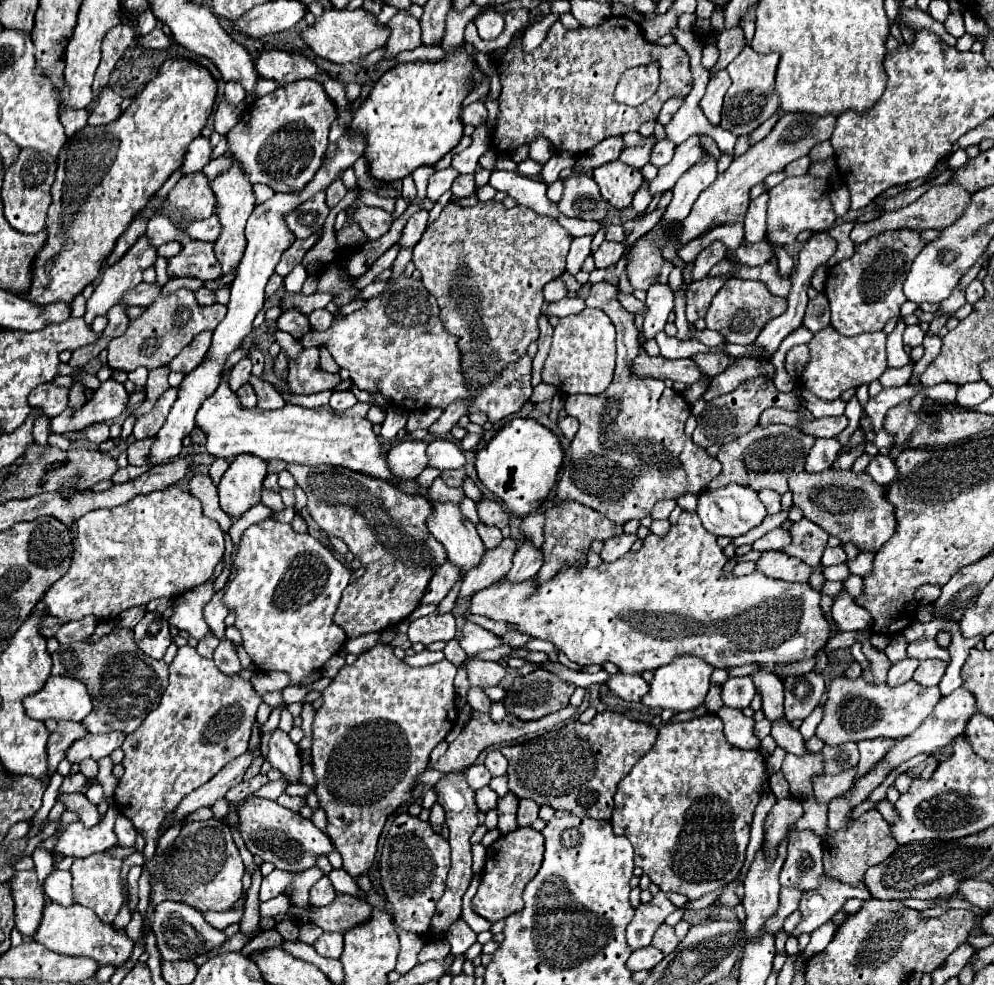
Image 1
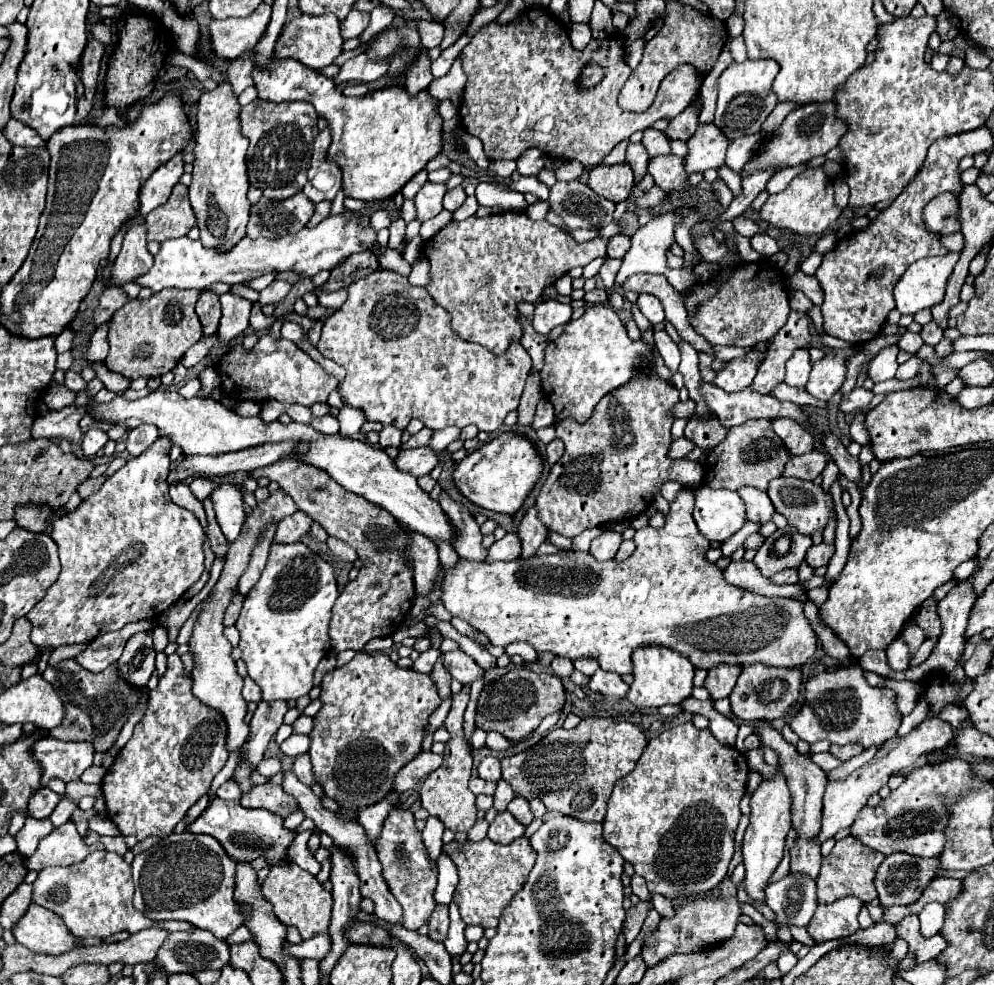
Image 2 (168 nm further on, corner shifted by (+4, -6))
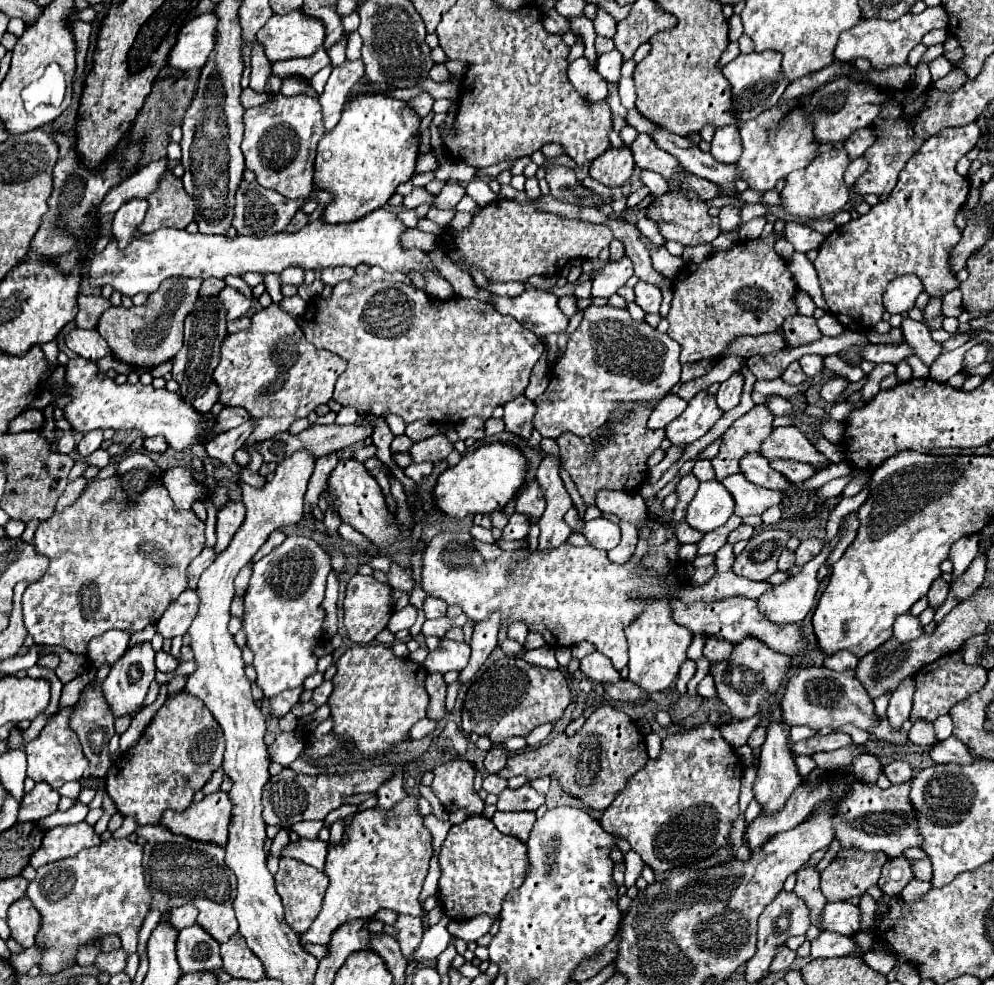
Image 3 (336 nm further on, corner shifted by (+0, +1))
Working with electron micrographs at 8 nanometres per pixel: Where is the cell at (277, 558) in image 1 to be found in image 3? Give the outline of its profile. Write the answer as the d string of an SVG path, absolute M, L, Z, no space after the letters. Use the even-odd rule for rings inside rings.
M288 536L276 550L254 564L254 576L244 596L244 632L248 648L254 652L254 668L258 672L256 684L266 698L302 686L304 680L316 672L318 656L314 654L314 648L322 642L322 624L326 618L322 600L330 570L330 554L316 540L306 536Z

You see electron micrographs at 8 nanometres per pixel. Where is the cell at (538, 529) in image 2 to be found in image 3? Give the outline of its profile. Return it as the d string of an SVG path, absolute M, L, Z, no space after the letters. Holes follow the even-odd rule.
M536 482L526 486L522 490L522 494L516 498L516 512L524 514L530 520L530 524L538 524L538 520L544 514L544 498L542 498L542 490Z

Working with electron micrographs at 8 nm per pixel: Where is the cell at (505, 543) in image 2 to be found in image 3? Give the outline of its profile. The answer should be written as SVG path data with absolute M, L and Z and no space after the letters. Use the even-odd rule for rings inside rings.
M514 514L506 528L502 530L502 540L520 540L520 538L526 538L528 536L528 528L530 528L530 522L526 518L522 518L522 514Z

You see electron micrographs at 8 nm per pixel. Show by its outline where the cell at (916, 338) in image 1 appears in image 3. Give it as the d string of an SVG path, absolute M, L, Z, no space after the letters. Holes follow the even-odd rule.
M904 318L904 320L902 320L902 332L904 332L906 344L914 350L914 354L916 354L926 366L932 366L932 362L940 356L942 346L932 340L930 330L926 328L926 324L916 322L916 320L912 320L912 318Z

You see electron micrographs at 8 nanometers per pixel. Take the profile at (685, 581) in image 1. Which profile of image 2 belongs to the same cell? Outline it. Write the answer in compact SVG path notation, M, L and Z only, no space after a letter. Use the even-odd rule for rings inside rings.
M682 487L676 495L676 499L670 503L670 511L666 515L666 523L662 529L652 529L650 525L638 529L634 533L634 543L636 543L636 551L632 557L628 557L626 561L618 563L614 559L610 561L596 561L590 553L584 553L584 551L558 551L554 555L540 555L540 557L530 557L530 561L518 557L514 561L494 561L494 563L476 563L476 561L466 561L464 557L458 559L458 563L450 569L444 571L444 577L440 581L440 589L442 589L442 603L444 607L468 621L476 631L488 635L488 641L492 645L500 645L500 647L506 647L514 641L526 641L530 643L536 651L552 651L554 655L558 657L568 657L568 659L578 659L578 657L592 657L600 663L602 669L606 671L612 671L612 673L618 673L618 675L630 675L632 673L632 661L630 661L630 655L632 651L636 649L636 645L666 645L670 649L676 649L680 651L684 657L688 657L692 661L694 667L700 667L700 669L710 669L718 663L728 663L728 665L744 665L744 663L756 663L756 661L762 661L770 667L800 667L804 665L814 653L816 653L816 635L808 623L808 619L804 617L802 613L802 601L794 601L794 599L782 599L782 597L776 597L776 599L768 599L768 597L762 597L762 595L756 595L756 593L750 593L750 591L742 591L738 587L732 587L728 585L724 579L722 579L722 571L704 559L704 553L710 549L708 547L708 541L706 537L702 537L702 533L698 531L698 527L694 525L694 519L692 519L692 509L694 509L694 491L692 489L686 489Z

